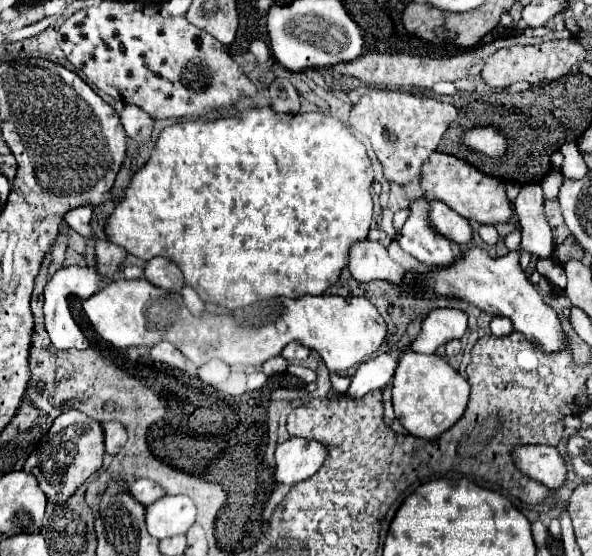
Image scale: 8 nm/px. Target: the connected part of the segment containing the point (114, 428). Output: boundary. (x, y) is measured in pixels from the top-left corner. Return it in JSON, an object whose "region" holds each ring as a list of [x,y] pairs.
{"region":[[[104,422],[104,436],[106,436],[106,452],[118,452],[126,442],[126,430],[120,422]]]}

